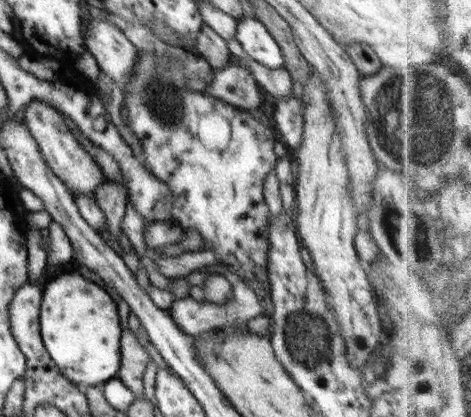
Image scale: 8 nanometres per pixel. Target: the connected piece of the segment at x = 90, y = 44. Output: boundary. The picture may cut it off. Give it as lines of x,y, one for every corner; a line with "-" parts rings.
92,18
84,40
99,70
105,72
119,87
130,80
138,61
138,49
118,27
104,19

